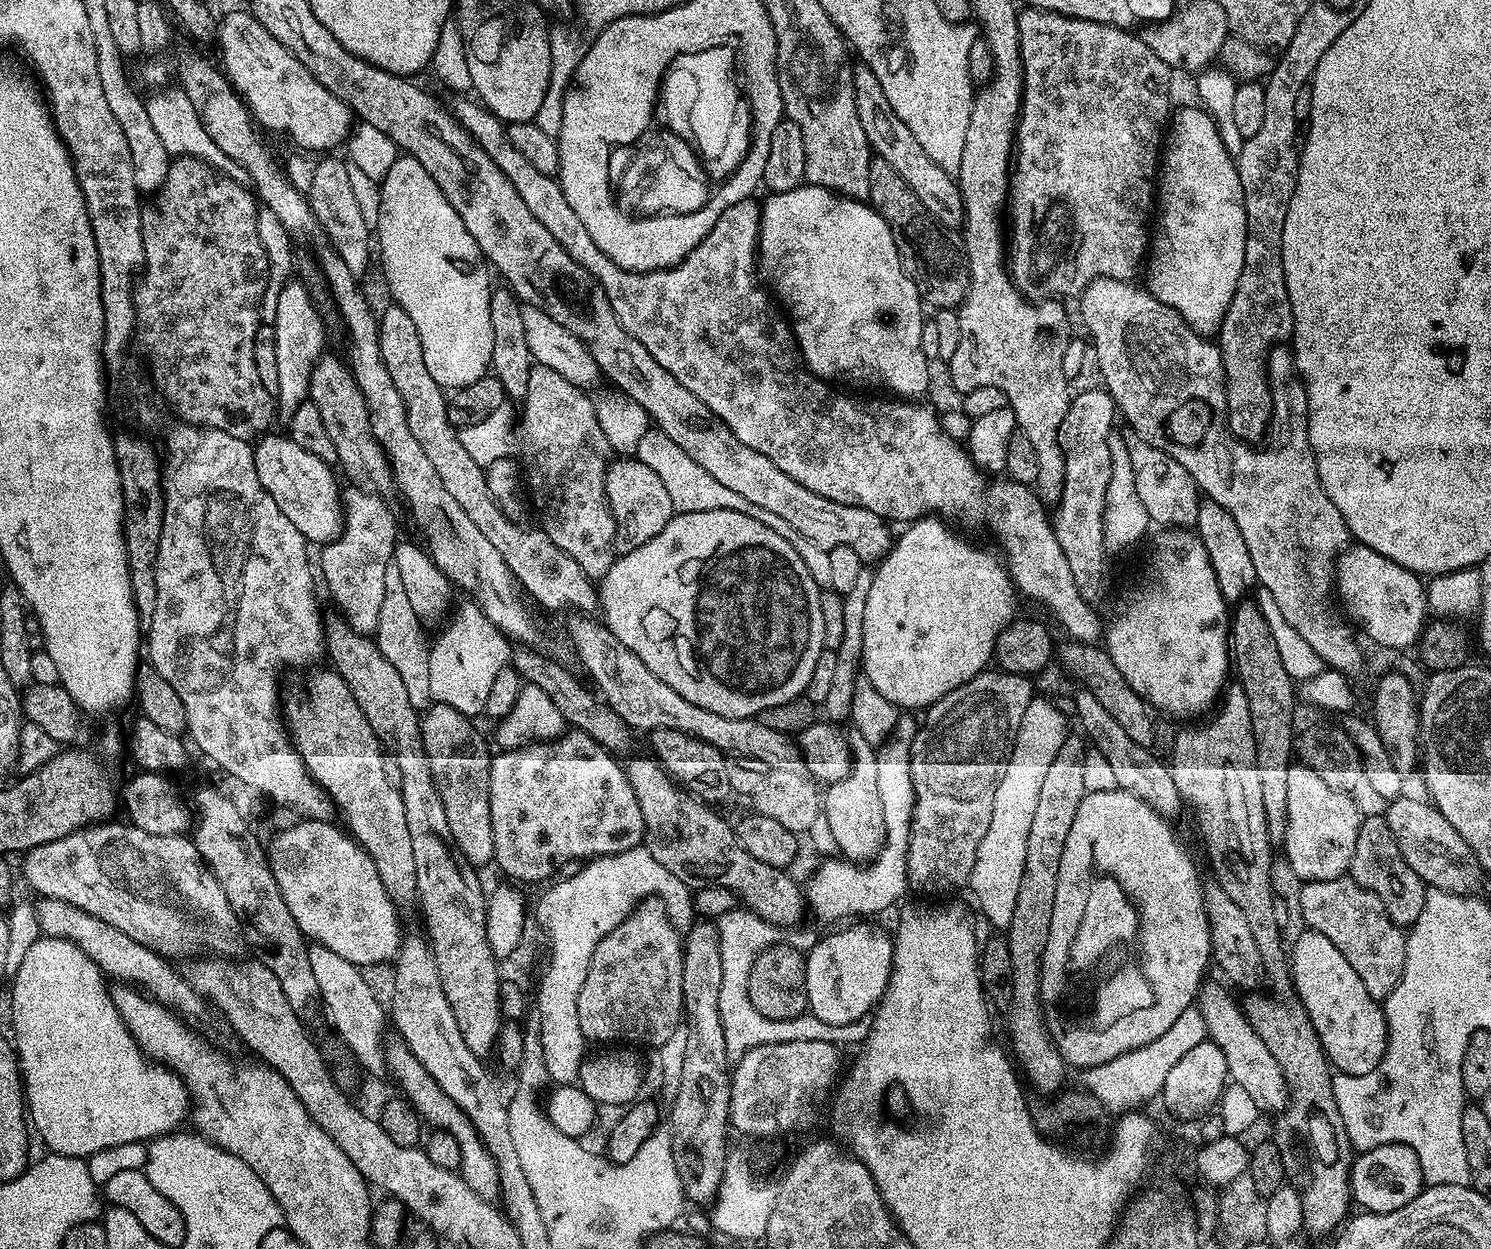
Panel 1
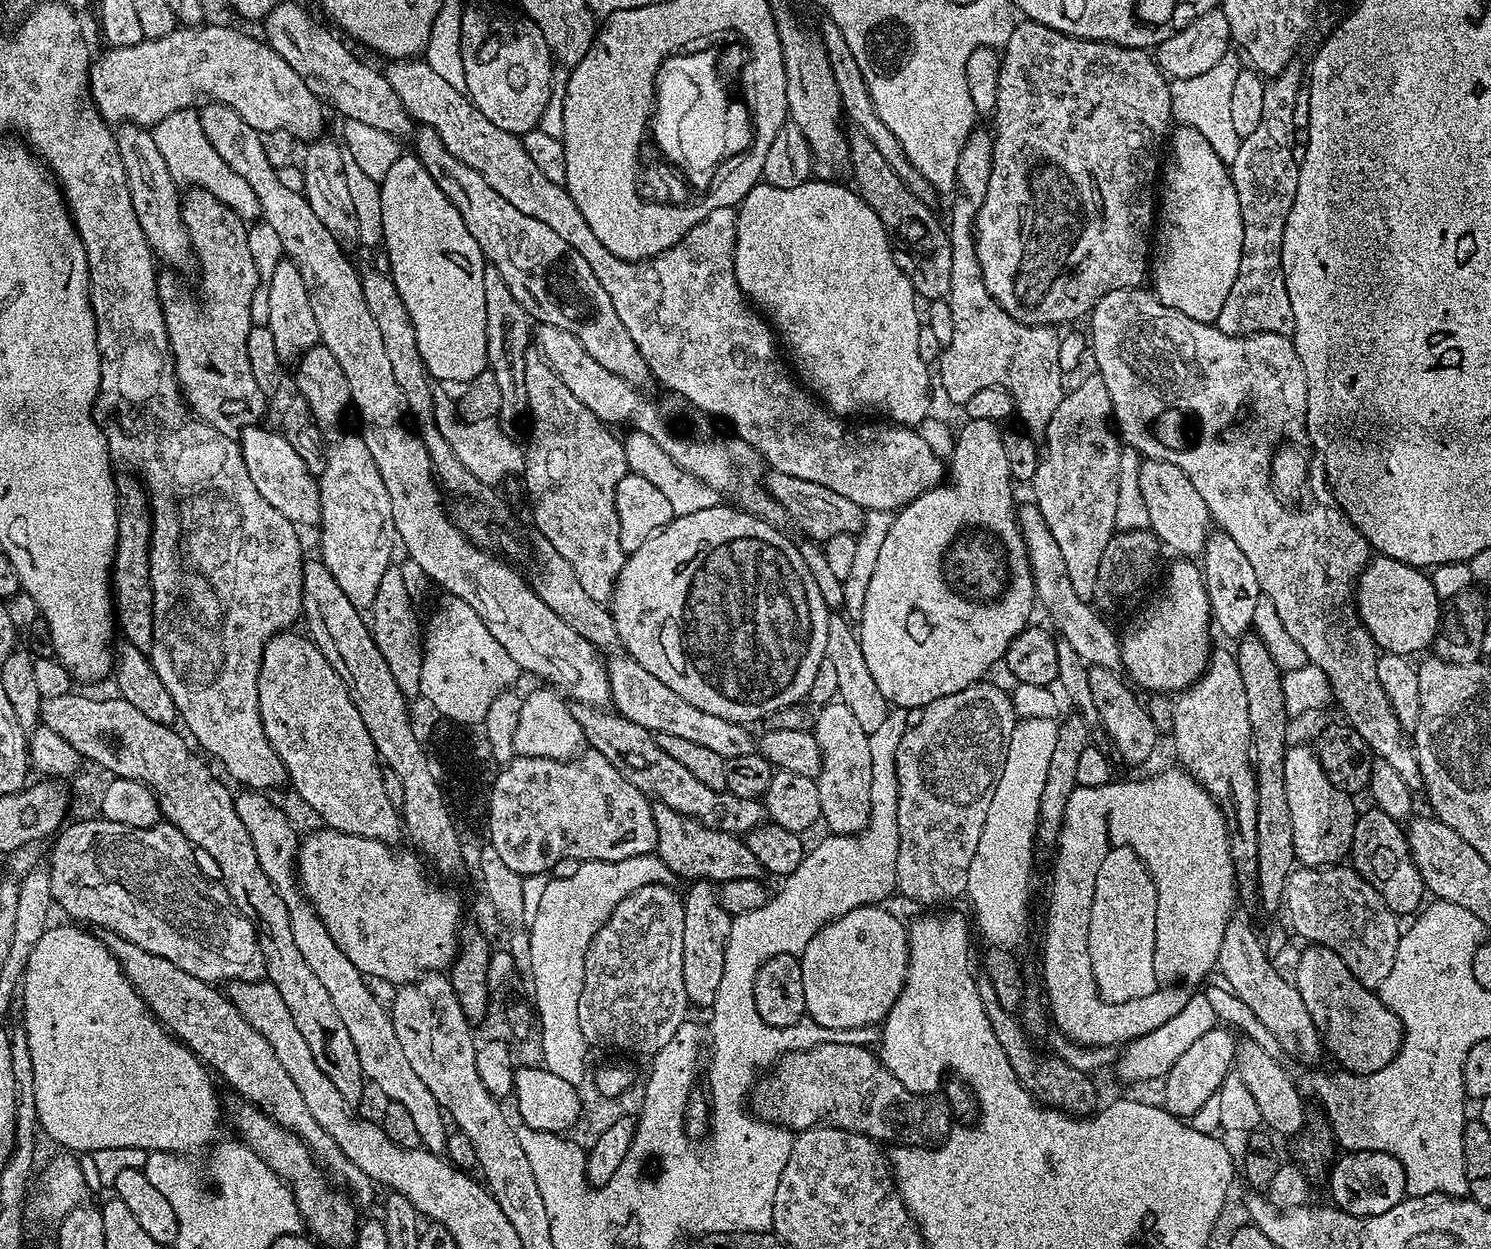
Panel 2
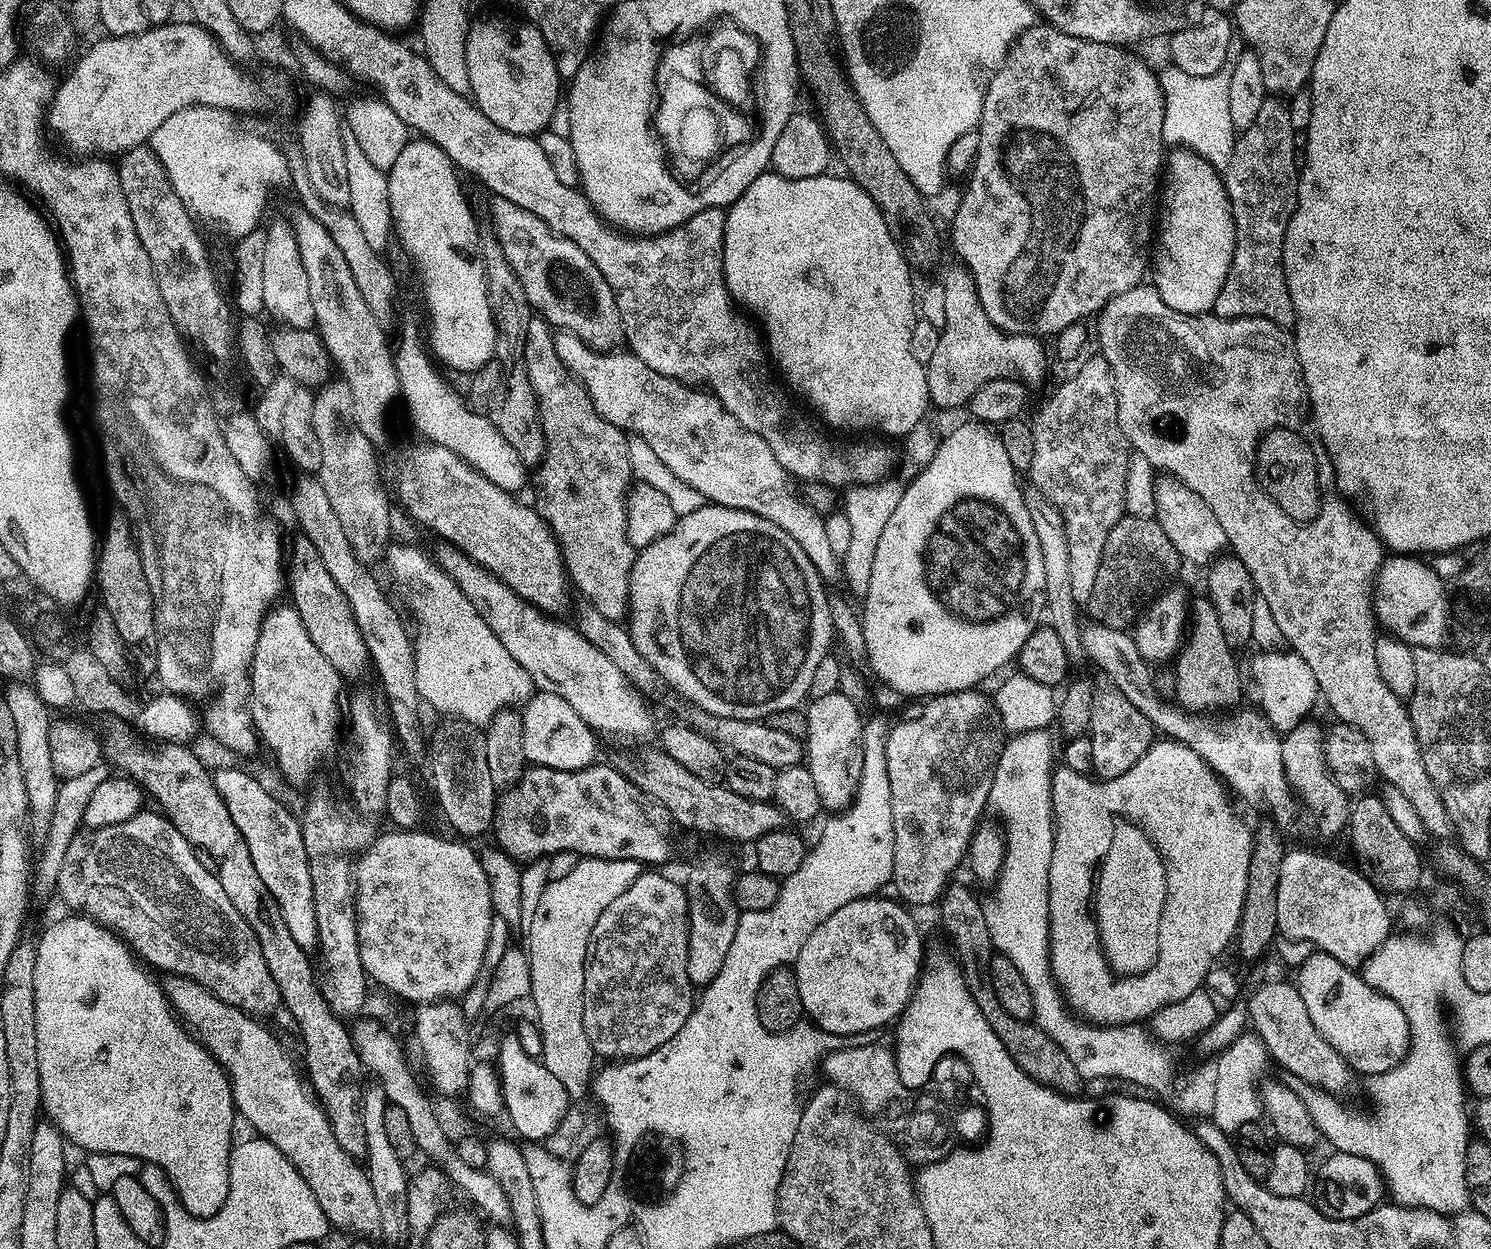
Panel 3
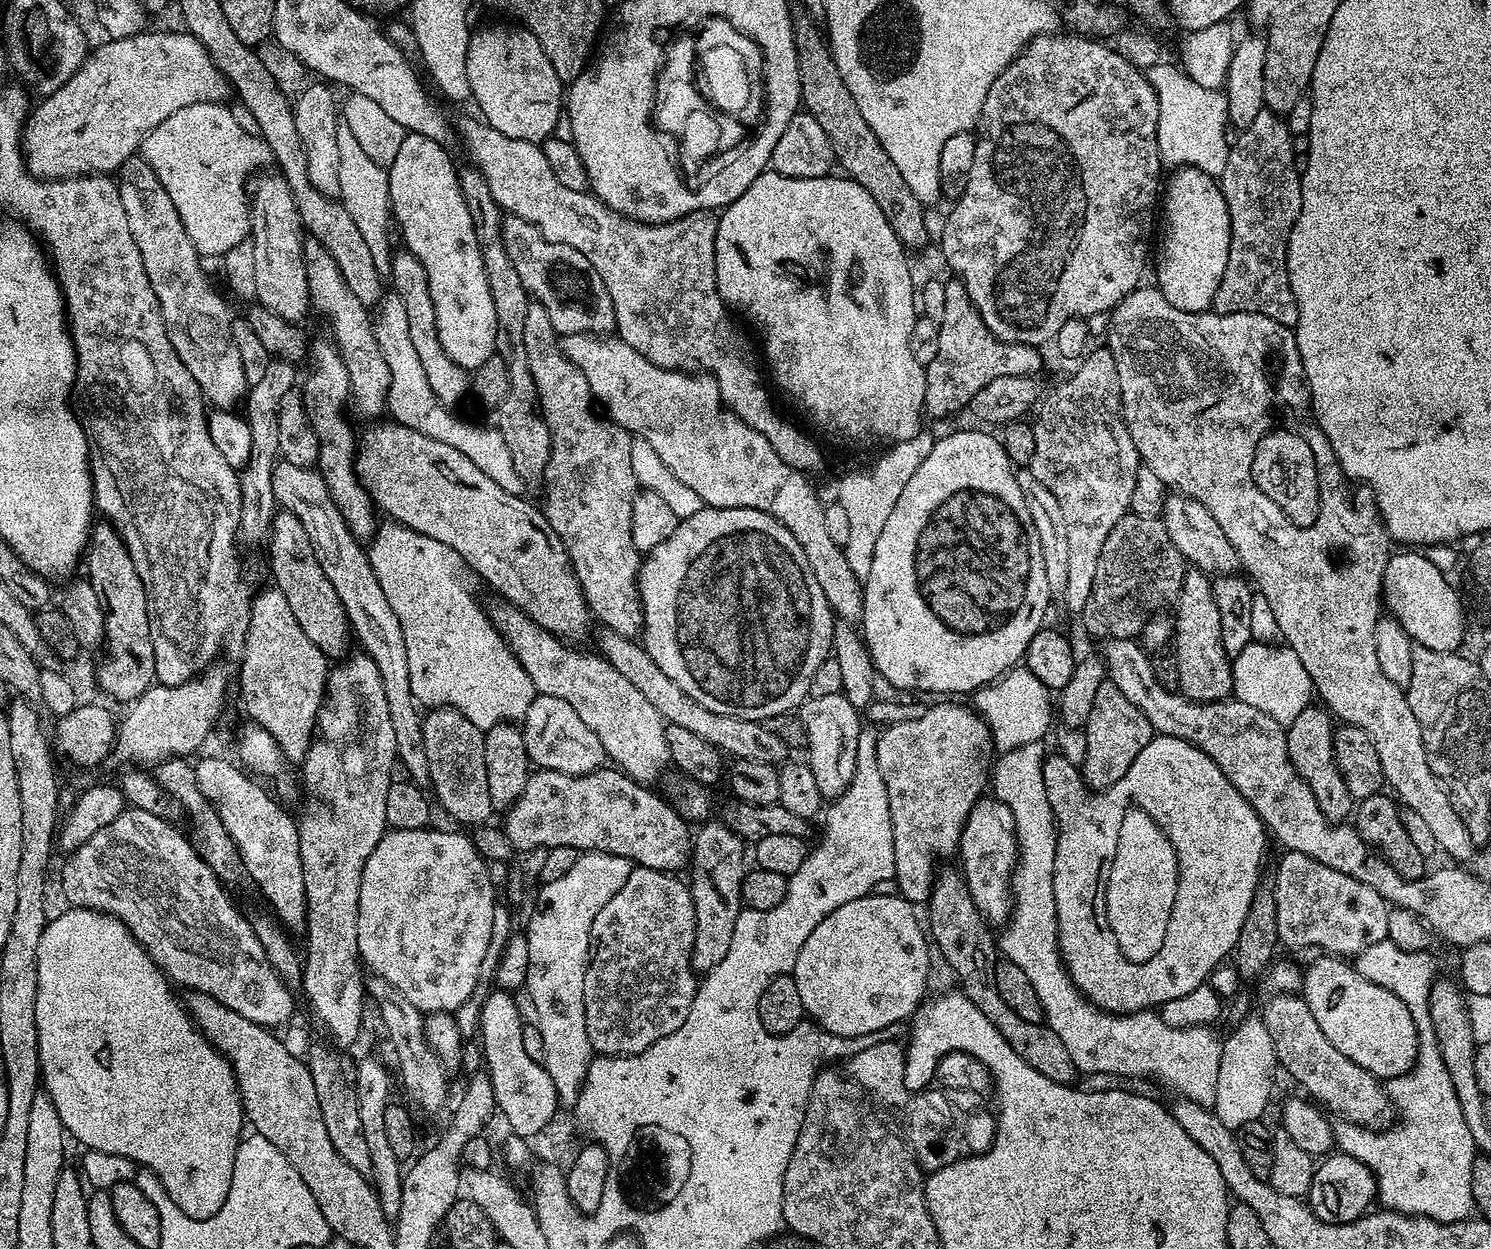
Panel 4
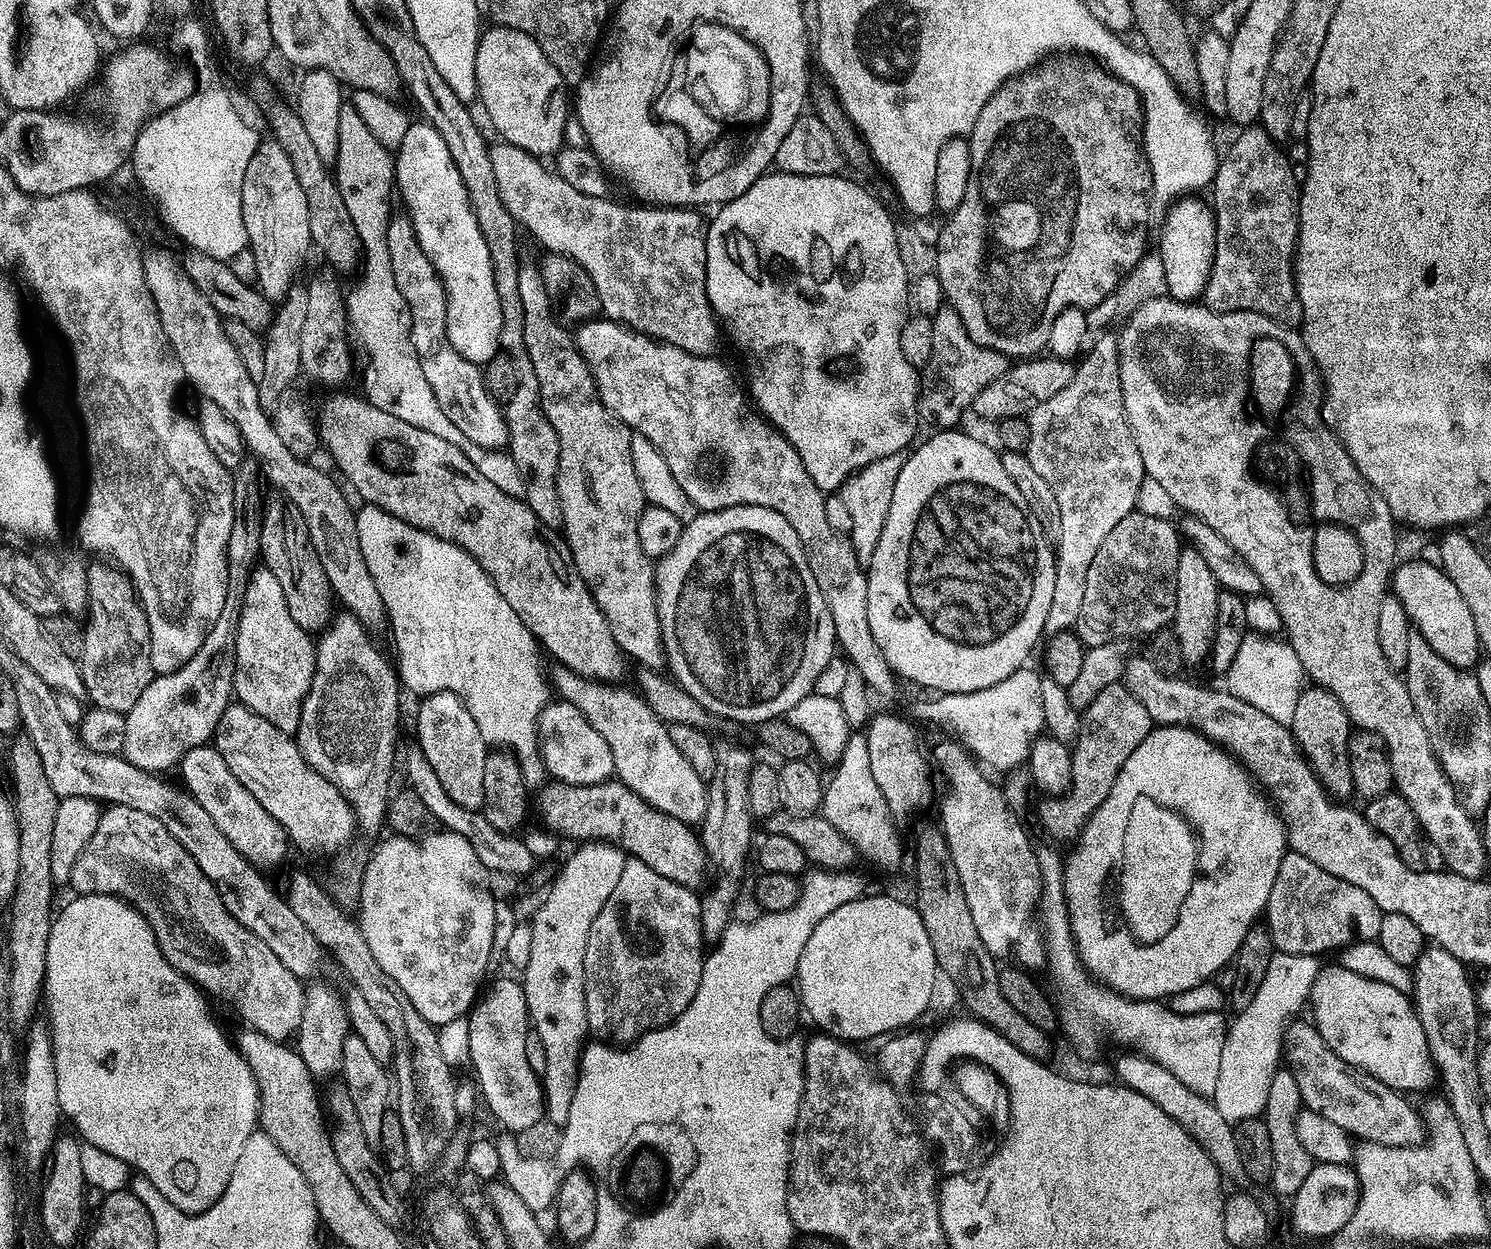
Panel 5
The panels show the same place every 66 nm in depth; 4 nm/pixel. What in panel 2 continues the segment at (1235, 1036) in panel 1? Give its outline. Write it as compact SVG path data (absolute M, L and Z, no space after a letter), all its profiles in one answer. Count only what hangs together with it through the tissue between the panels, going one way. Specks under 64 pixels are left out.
M1241 1039L1236 1046L1234 1072L1250 1090L1250 1095L1258 1106L1260 1124L1263 1127L1266 1126L1270 1131L1289 1138L1295 1137L1305 1127L1304 1100L1300 1097L1295 1082L1288 1077L1287 1070L1262 1045L1255 1044L1252 1040Z

